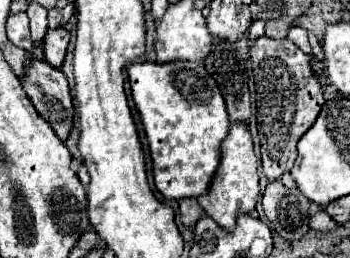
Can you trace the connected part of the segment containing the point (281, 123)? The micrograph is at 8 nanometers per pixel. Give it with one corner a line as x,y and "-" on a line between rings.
264,34
250,42
248,50
256,86
256,116
262,166
266,178
272,182
278,180
282,172
292,168
296,160
296,142
314,124
324,104
324,96
318,80
310,70
310,56
290,40
274,40

